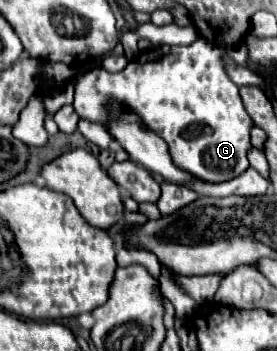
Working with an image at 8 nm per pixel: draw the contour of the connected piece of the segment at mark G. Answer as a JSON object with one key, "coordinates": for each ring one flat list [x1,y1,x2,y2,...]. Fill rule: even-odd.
{"coordinates":[[198,38,190,46,156,46,152,50,144,50,132,62,128,62,128,66,122,72,110,74,104,68,94,68,84,76,80,76,74,88,76,92,72,106,80,118,102,124,108,118,107,105,110,102,115,101,124,108,132,108,140,114,142,122,168,144,168,152,172,156,174,166,210,184,232,180,248,168,246,152,250,148,248,130,252,128,252,120,242,106,238,86,226,76,222,68,224,52,226,52,224,48,216,48,212,42,204,38]]}

